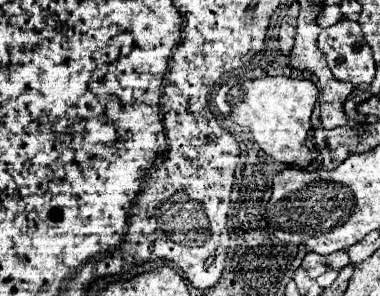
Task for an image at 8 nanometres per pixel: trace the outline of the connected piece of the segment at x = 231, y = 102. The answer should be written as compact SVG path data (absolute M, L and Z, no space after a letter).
M264 77L254 81L240 81L236 85L222 85L214 101L222 115L230 117L234 123L246 127L252 133L266 155L270 155L274 161L304 169L312 161L306 147L306 137L316 97L318 89L308 79Z

